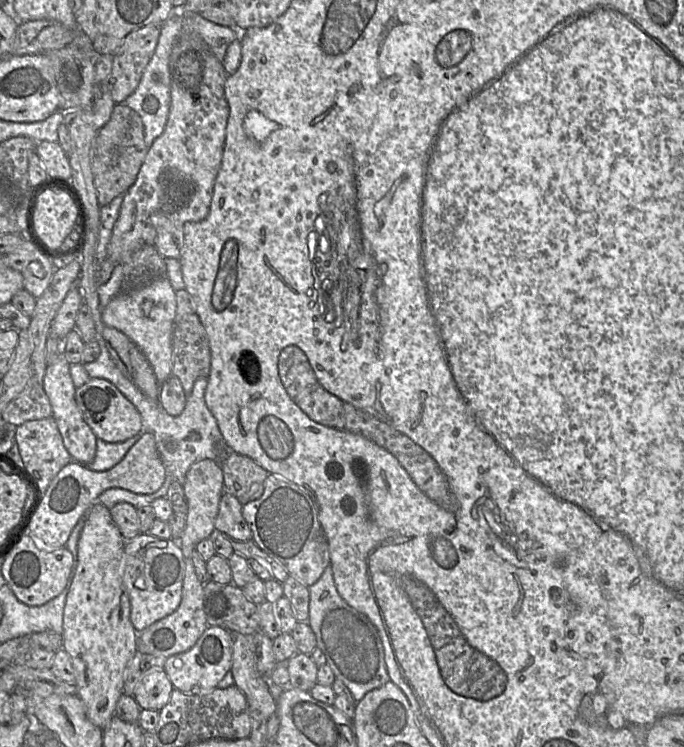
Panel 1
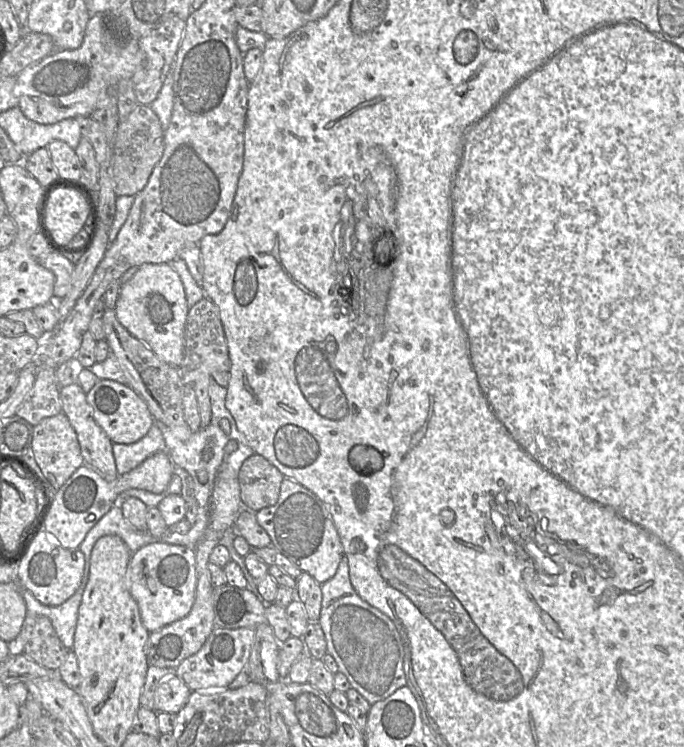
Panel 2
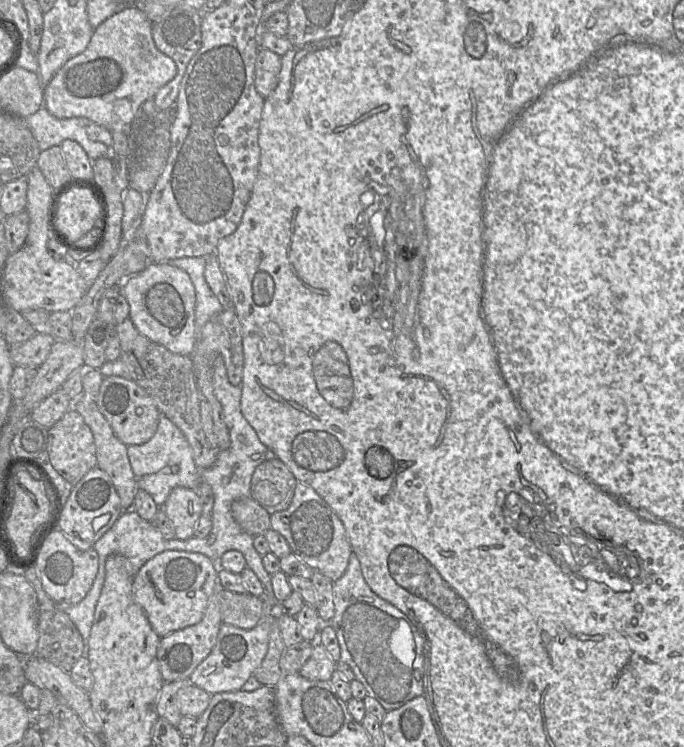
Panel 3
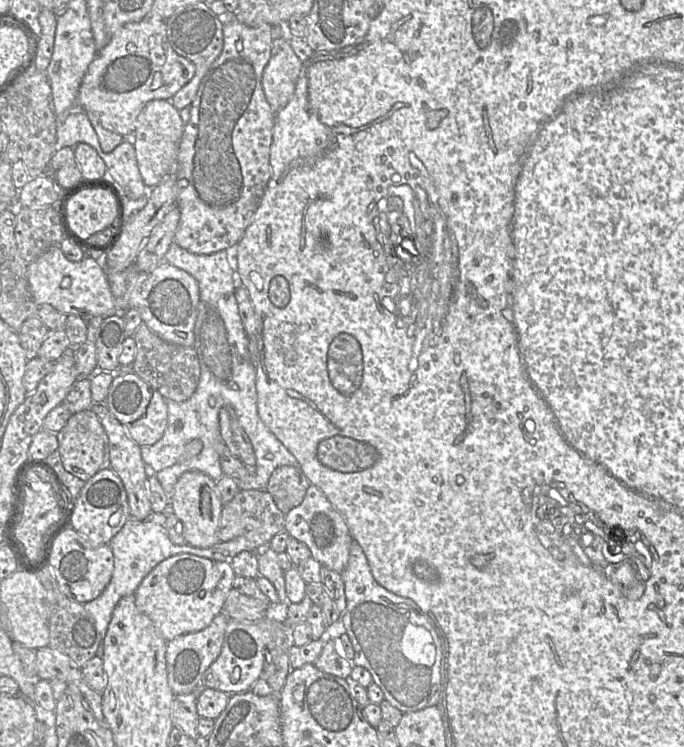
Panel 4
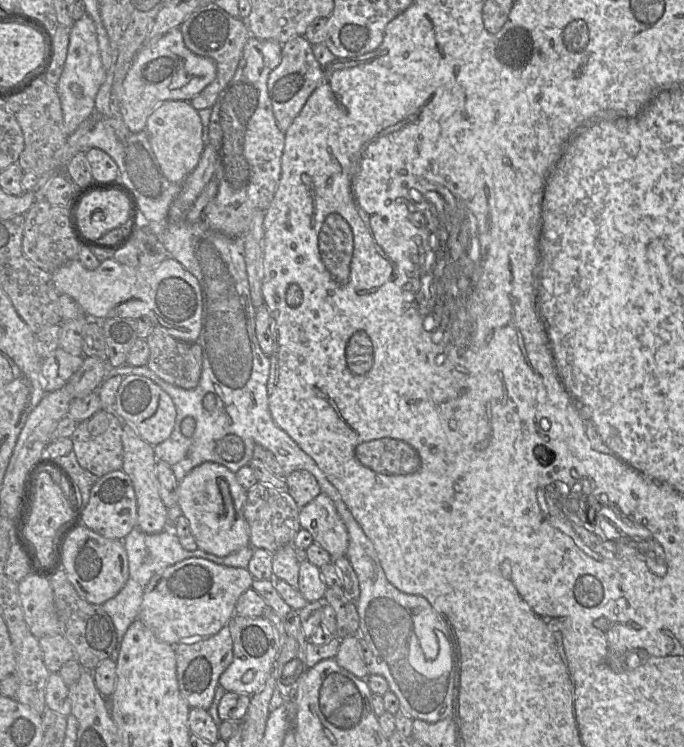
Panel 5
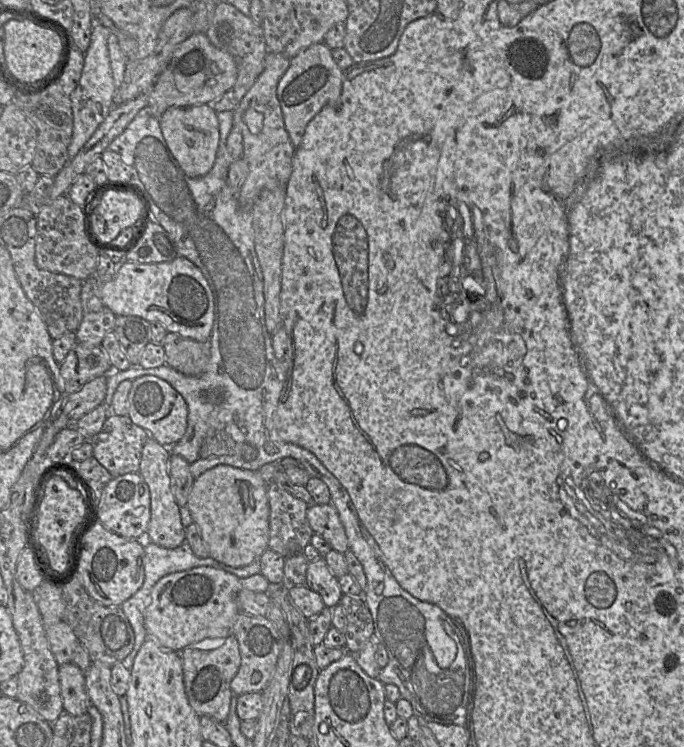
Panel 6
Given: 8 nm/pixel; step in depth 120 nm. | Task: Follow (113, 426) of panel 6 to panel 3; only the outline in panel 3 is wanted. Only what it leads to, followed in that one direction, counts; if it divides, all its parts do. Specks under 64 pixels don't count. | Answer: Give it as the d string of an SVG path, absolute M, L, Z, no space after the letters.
M73 409L48 429L46 452L53 468L72 485L77 484L90 470L97 467L93 434L83 417Z

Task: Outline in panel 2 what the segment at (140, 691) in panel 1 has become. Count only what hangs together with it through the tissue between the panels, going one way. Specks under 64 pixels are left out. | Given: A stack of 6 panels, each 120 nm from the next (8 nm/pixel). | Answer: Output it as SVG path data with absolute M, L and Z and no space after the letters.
M164 675L156 684L153 710L176 714L186 705L191 692L181 678Z

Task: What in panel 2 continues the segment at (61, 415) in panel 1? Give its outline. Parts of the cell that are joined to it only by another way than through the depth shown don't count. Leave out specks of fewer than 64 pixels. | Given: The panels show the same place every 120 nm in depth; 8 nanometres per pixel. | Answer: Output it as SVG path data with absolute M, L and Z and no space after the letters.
M74 382L61 387L60 396L62 413L68 417L77 434L87 468L108 481L114 481L119 474L113 454L113 442L95 421L86 393Z

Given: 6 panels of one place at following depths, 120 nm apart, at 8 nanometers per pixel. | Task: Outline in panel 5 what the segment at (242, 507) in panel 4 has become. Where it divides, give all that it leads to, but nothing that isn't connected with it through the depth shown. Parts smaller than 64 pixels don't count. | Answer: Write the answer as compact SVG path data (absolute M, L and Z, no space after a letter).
M262 483L253 485L247 490L247 500L243 508L243 515L250 529L249 546L273 554L284 546L291 545L301 529L299 512L299 506L288 492Z

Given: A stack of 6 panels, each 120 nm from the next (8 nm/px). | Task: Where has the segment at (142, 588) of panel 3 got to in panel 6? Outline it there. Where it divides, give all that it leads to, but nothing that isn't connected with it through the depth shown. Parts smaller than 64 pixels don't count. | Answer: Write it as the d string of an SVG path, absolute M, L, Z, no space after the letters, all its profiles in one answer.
M199 566L190 570L168 574L162 577L153 587L151 602L144 612L144 627L147 638L152 638L157 644L168 650L181 652L205 639L225 639L233 634L235 618L240 613L237 598L242 590L266 592L270 582L262 575L255 574L246 578L210 566Z

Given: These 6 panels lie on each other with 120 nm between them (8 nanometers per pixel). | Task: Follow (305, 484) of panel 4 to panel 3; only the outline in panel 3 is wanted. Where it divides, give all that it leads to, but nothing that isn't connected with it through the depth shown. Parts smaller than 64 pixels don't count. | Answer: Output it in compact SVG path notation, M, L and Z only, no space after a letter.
M279 459L258 465L251 480L250 497L270 514L287 509L293 499L297 479Z

